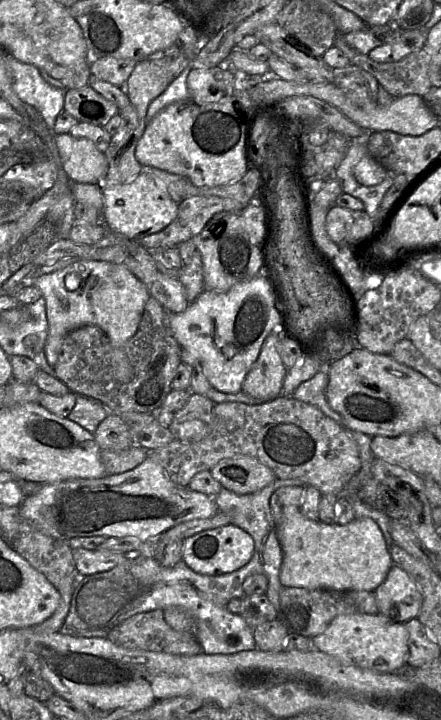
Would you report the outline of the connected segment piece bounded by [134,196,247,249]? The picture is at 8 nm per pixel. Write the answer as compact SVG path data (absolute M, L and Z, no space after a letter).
M194 196L179 203L176 218L163 230L134 239L147 249L169 249L198 235L218 212L240 213L247 205L230 198Z

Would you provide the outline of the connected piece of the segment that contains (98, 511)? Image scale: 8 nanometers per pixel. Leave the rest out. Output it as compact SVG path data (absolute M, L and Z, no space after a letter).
M151 453L146 459L137 467L127 472L105 476L98 479L72 479L65 480L57 483L50 483L42 485L41 488L26 497L19 506L19 515L21 519L29 524L34 530L41 532L44 535L52 537L60 541L69 541L76 537L92 537L92 536L104 536L106 538L111 537L137 537L141 541L146 542L148 540L155 540L167 530L193 519L209 518L219 512L219 509L215 503L213 497L207 496L203 493L191 490L189 487L181 487L175 484L167 475L163 466L151 456Z

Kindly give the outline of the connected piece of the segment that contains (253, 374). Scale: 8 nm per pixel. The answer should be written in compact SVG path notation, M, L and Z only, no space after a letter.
M278 328L264 341L258 359L250 369L241 389L256 399L267 402L282 394L282 386L287 373L278 352L283 331Z

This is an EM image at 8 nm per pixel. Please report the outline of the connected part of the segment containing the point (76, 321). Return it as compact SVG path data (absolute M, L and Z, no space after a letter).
M76 260L65 268L36 277L32 283L42 293L46 302L49 325L45 353L50 366L55 366L61 353L64 338L72 330L84 326L100 327L110 339L117 343L127 343L137 332L145 304L151 295L146 285L124 265L96 260Z

